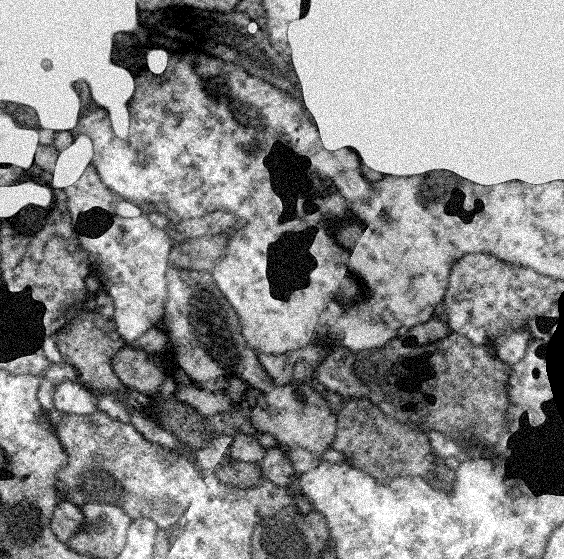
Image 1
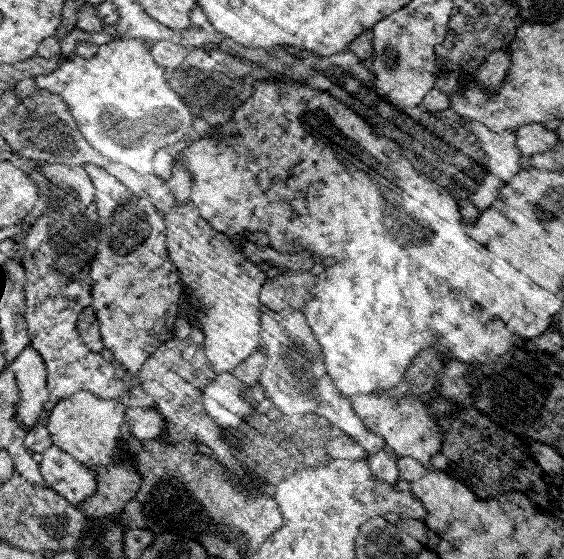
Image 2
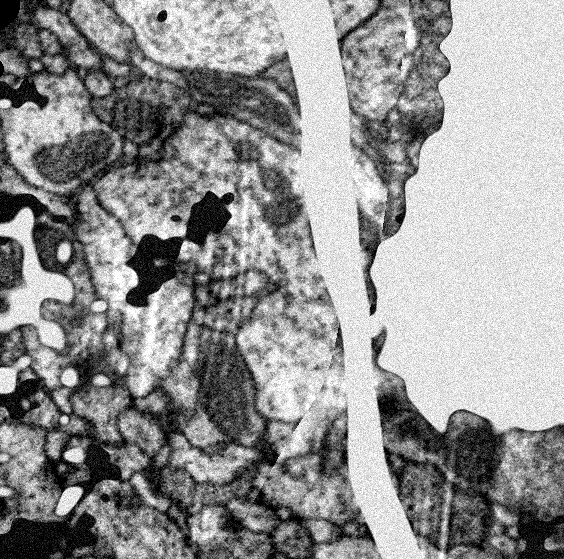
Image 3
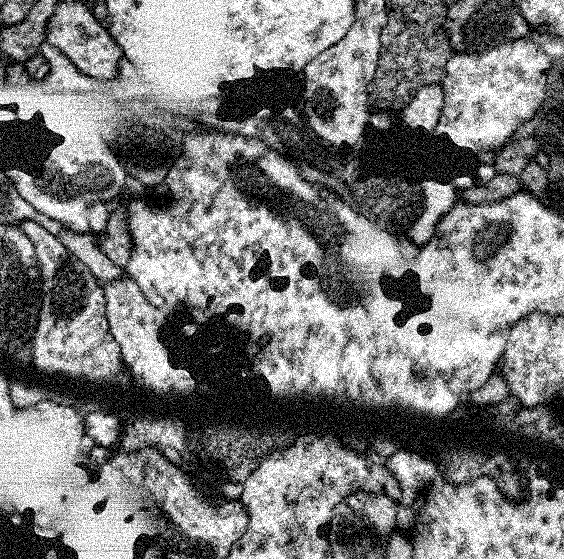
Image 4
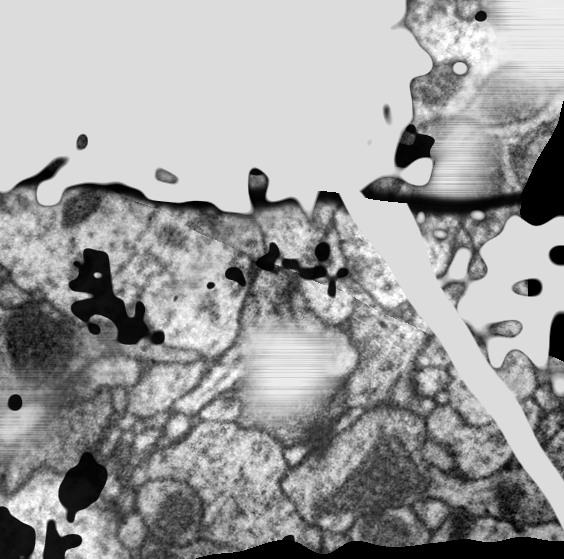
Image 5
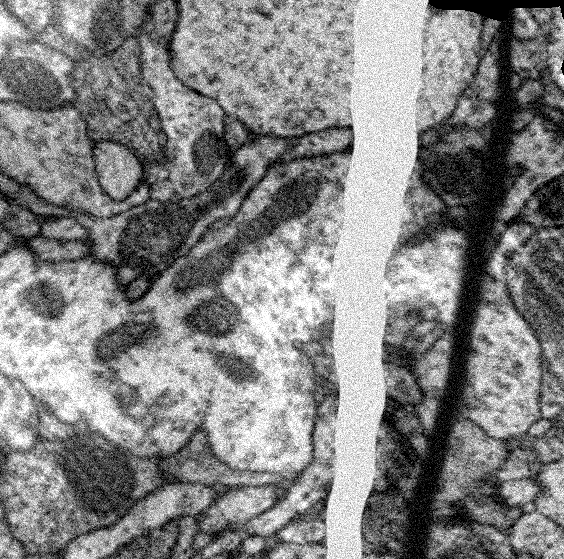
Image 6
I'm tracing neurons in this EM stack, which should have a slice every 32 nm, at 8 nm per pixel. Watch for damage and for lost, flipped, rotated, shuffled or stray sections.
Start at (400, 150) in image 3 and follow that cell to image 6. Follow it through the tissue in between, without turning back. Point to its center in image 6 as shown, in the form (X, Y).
(165, 190)

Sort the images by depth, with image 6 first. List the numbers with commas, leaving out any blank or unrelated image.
6, 5, 4, 2, 1, 3

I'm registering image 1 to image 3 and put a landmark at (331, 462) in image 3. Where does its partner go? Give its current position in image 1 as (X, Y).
(303, 391)

